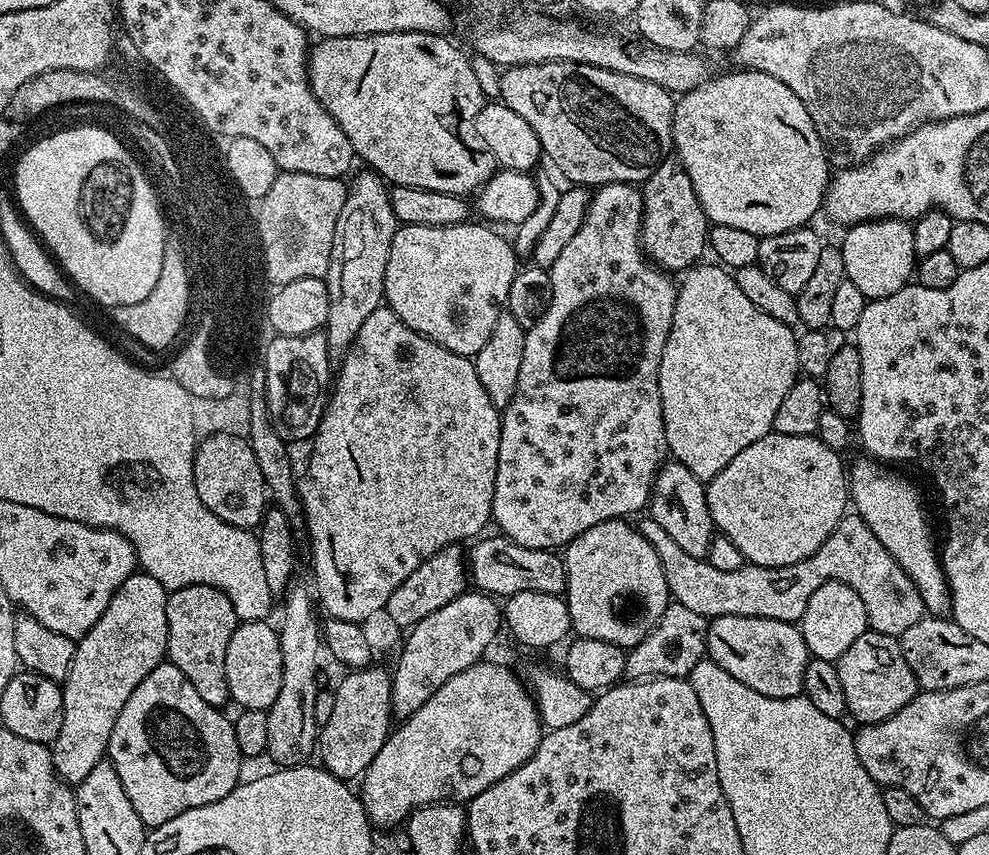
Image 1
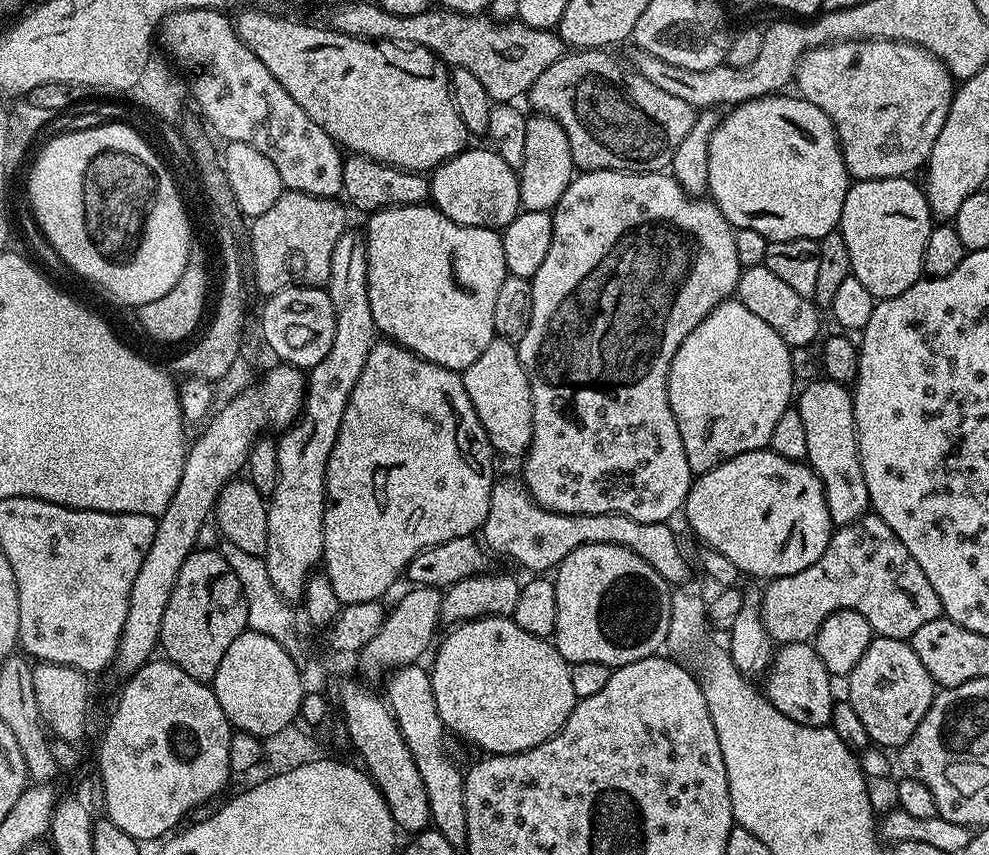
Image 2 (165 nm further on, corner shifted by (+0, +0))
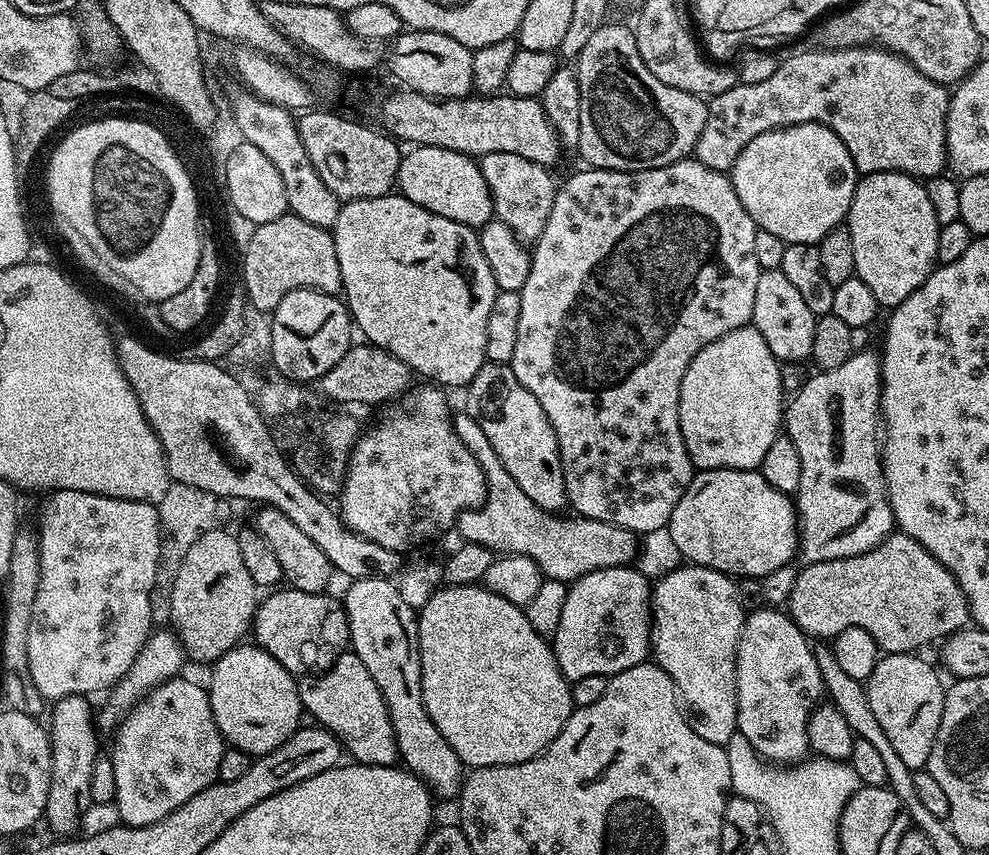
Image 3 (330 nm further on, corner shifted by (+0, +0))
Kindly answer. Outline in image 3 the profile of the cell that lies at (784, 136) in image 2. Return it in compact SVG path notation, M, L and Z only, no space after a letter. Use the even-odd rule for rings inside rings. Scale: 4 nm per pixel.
M806 122L763 132L752 142L746 142L746 150L738 154L730 179L734 194L738 194L738 202L746 206L746 214L750 214L759 231L774 234L782 238L785 244L819 245L830 230L841 227L847 221L858 173L850 158L850 150L842 146L842 138L838 138L834 130Z

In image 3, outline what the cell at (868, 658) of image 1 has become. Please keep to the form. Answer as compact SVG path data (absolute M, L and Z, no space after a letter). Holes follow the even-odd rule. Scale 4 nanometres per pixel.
M911 652L881 655L866 682L870 710L874 710L874 718L878 718L882 734L906 766L913 770L923 769L930 758L930 750L942 722L946 691L946 684L940 681L941 673L936 673L920 656L923 655Z

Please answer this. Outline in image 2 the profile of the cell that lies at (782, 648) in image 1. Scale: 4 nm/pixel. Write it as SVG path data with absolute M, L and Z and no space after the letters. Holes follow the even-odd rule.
M811 643L785 644L777 647L774 652L774 663L764 682L762 688L768 701L778 710L782 710L786 718L794 718L794 722L802 722L802 726L822 728L831 725L834 678L826 670L822 658L818 658Z

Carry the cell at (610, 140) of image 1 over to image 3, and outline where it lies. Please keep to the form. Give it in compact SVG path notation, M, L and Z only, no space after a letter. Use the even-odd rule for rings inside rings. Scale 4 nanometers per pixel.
M603 23L582 47L574 60L574 67L582 94L578 155L585 160L583 163L587 167L605 168L611 172L654 170L685 159L695 149L698 134L702 134L702 126L706 126L707 103L701 97L686 94L686 90L674 90L674 86L658 82L658 78L650 74L646 62L642 62L636 33L629 25L627 28L624 24Z

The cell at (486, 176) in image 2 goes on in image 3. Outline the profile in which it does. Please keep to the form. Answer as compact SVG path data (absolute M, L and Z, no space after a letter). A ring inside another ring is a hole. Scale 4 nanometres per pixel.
M425 144L405 151L400 157L396 188L399 195L422 206L422 210L430 210L430 214L442 214L442 218L462 222L477 230L494 216L490 186L486 184L479 163L464 152Z

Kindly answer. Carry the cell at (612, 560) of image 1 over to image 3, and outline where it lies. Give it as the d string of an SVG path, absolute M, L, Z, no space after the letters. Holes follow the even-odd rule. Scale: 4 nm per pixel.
M634 566L599 568L568 584L562 618L558 621L556 635L550 640L552 652L566 679L571 682L587 678L589 674L602 674L611 678L622 670L643 664L649 659L650 645L654 640L652 589L653 585L648 577L643 576Z

